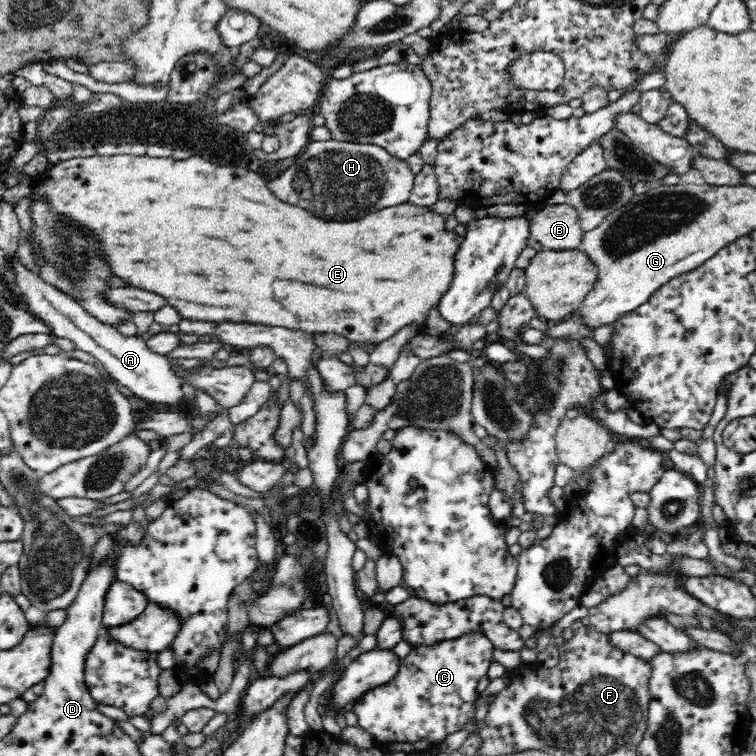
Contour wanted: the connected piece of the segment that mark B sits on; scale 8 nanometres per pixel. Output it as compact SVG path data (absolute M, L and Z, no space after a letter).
M568 204L549 205L530 221L530 237L544 250L576 251L585 234L578 211Z

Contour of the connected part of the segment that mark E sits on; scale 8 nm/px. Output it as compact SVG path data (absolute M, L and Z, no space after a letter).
M100 154L76 157L64 162L51 164L49 169L36 178L36 192L32 200L42 200L48 211L60 218L68 226L76 226L76 230L84 232L86 238L92 238L98 246L98 256L108 264L114 276L122 278L127 286L144 288L162 296L164 304L172 306L183 319L192 322L218 323L250 323L266 326L284 327L292 330L303 330L312 333L333 333L343 336L349 341L360 344L374 344L394 336L400 328L410 322L422 323L422 318L432 307L436 307L444 290L448 290L454 272L454 254L460 247L462 237L444 228L444 218L432 213L428 207L419 207L408 202L395 207L381 208L368 213L358 220L350 222L324 222L316 218L312 212L304 208L296 208L280 202L268 188L262 176L236 166L220 166L204 160L197 155L186 160L174 160L171 157L152 157L148 155L134 156Z

